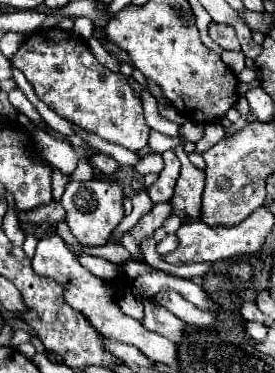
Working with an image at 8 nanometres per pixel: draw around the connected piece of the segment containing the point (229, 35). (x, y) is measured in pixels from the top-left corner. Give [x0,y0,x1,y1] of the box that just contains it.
[208,22,240,50]

